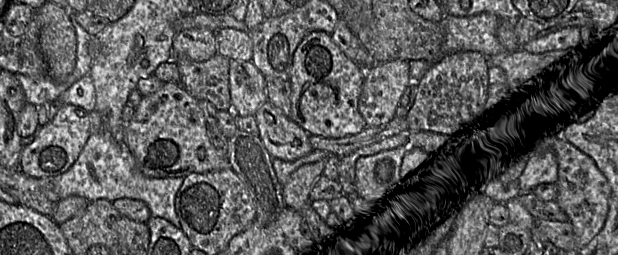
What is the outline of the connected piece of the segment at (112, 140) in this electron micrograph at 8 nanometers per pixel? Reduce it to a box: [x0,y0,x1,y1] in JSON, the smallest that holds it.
[39,131,185,227]

